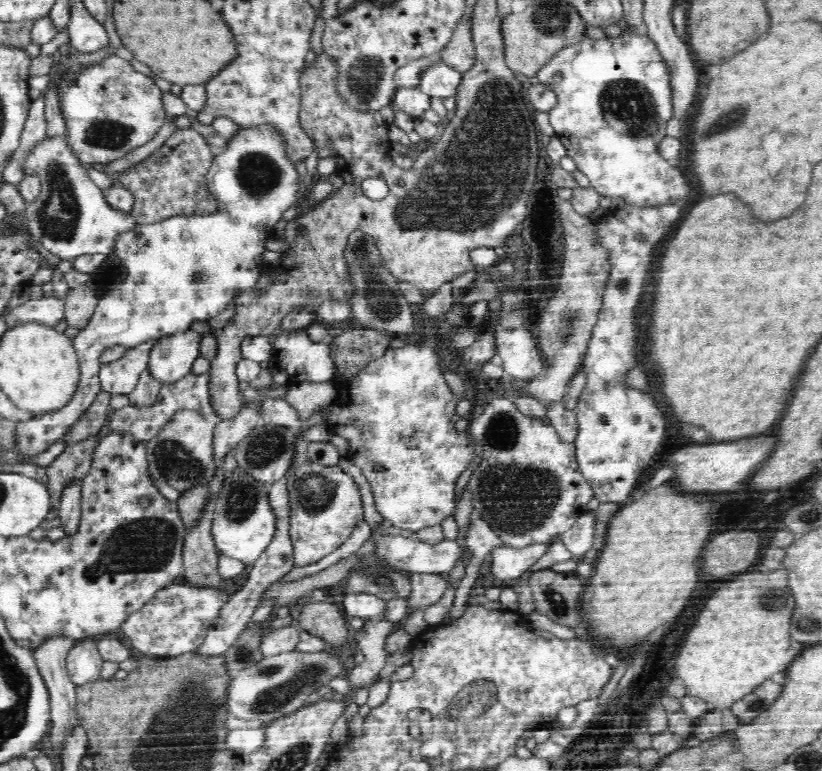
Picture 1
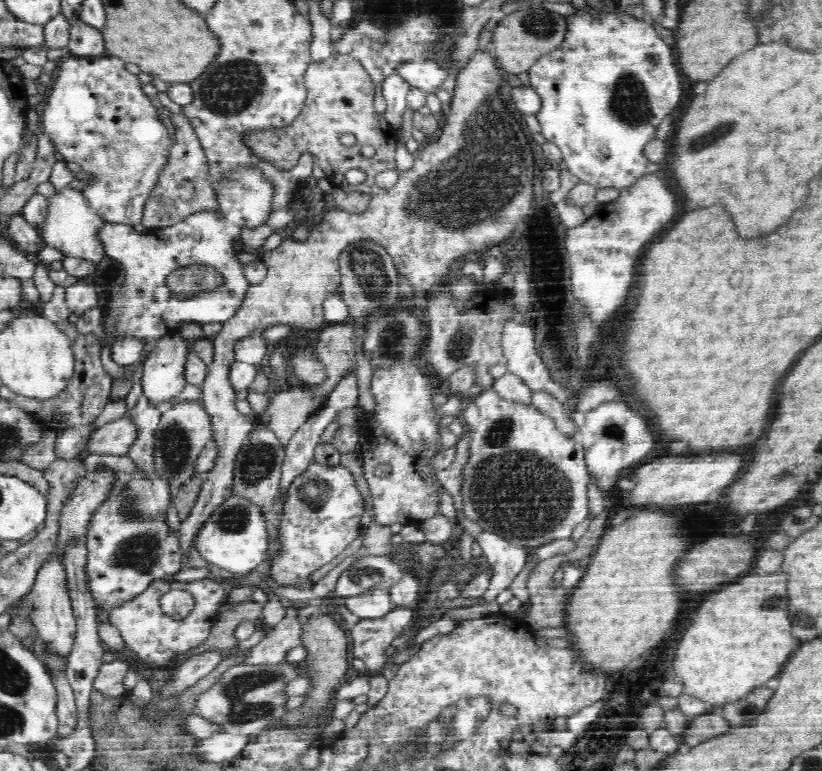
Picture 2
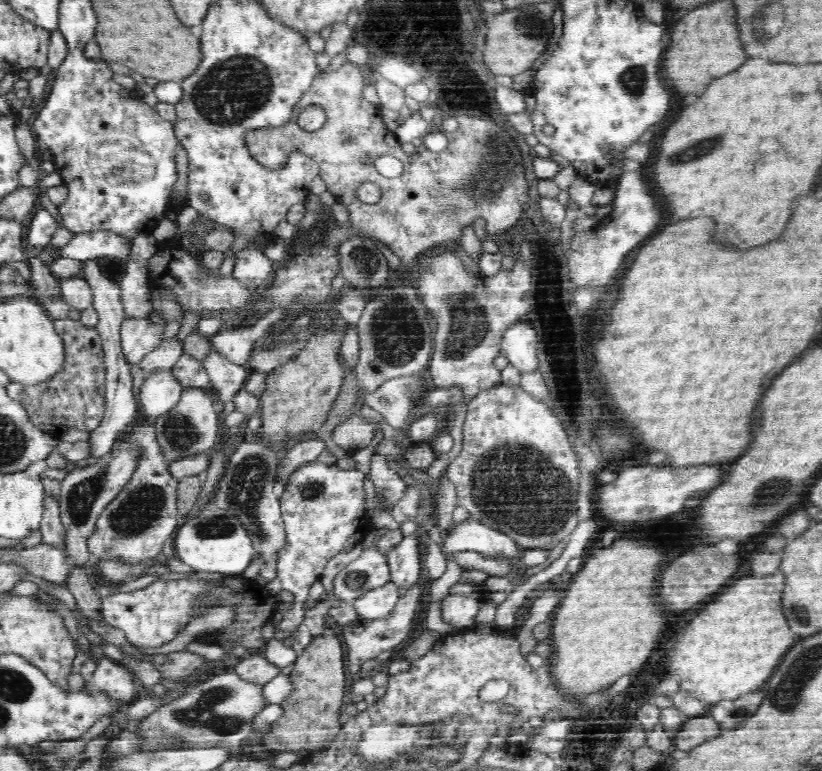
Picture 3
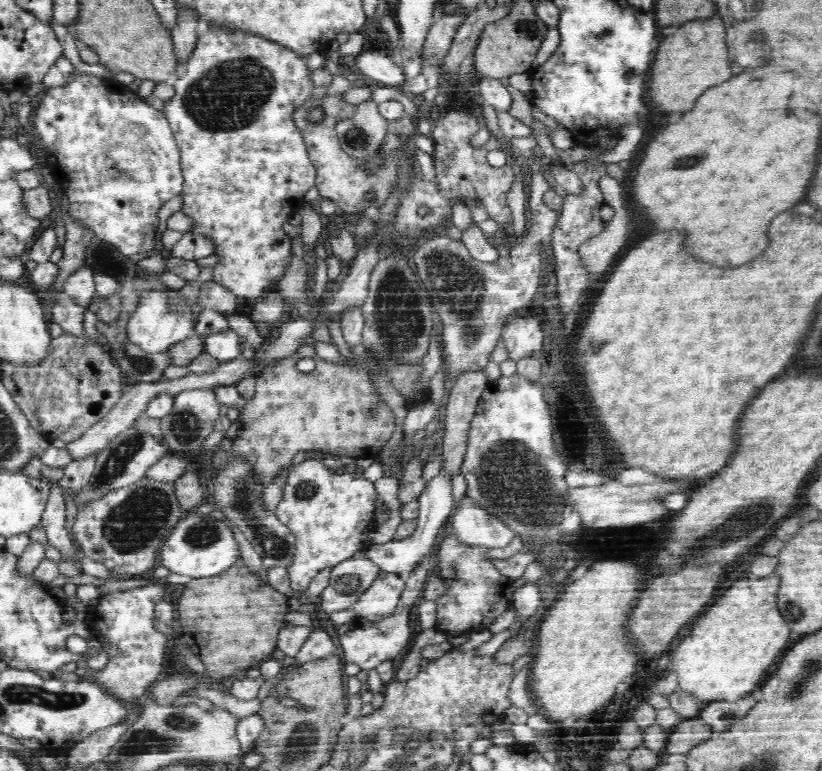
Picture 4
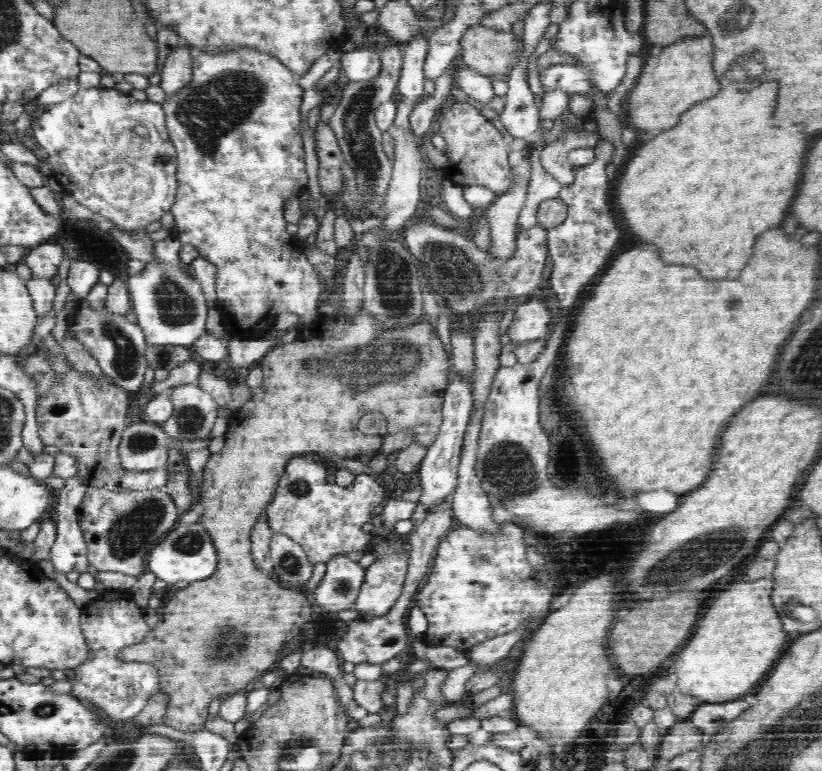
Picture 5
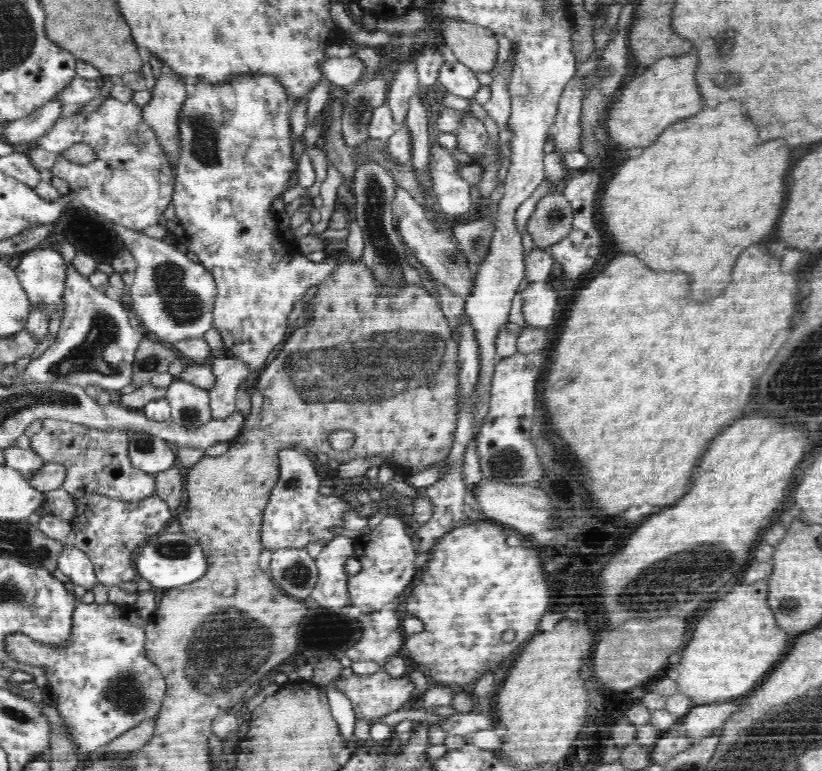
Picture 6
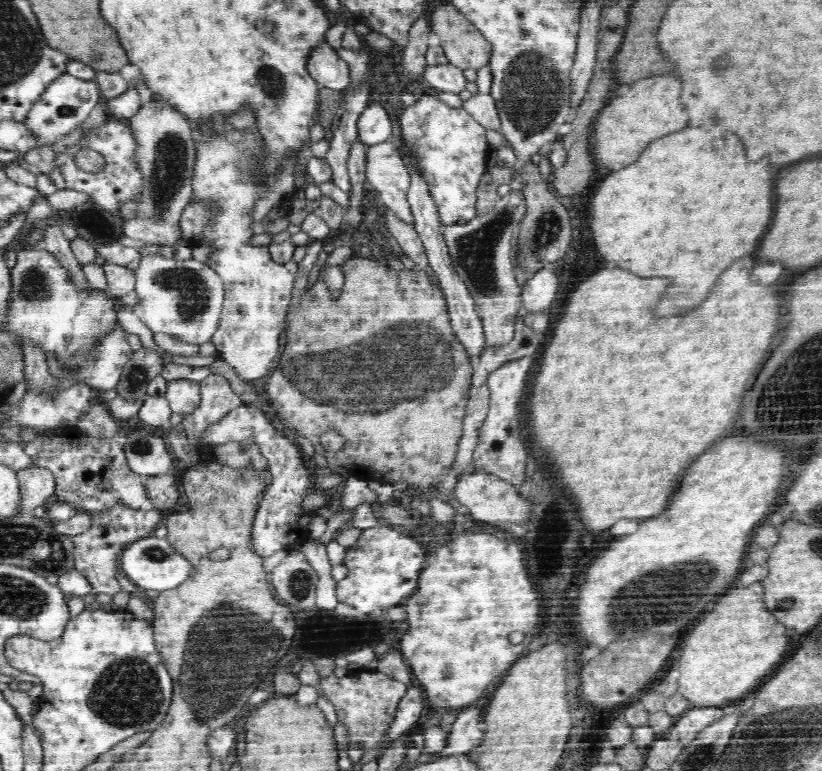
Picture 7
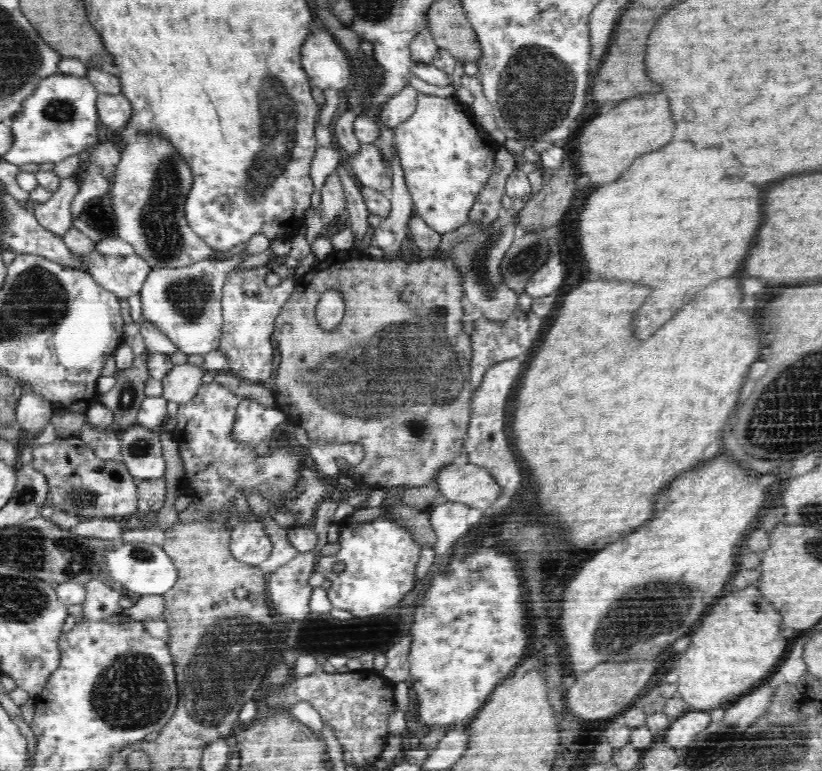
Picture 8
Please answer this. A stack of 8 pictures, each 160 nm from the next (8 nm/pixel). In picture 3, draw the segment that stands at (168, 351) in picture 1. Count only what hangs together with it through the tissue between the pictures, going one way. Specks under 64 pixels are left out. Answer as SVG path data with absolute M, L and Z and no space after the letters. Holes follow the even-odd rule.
M156 371L146 375L138 394L142 414L148 418L166 414L176 406L184 389L172 371Z

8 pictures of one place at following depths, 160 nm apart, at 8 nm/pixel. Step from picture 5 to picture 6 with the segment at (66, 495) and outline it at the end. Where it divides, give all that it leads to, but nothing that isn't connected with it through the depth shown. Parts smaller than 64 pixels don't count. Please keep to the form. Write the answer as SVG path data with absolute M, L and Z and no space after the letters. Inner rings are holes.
M65 544L62 554L58 556L58 570L61 574L68 576L72 584L81 586L87 591L92 590L98 582L94 566L88 555L77 548L65 546Z

